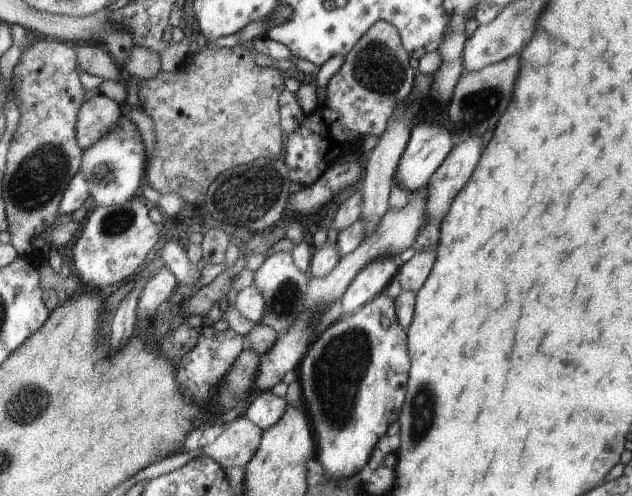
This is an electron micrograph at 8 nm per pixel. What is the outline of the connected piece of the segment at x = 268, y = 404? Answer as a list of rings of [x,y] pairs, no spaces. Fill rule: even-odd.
[[[271,391],[260,392],[251,403],[246,410],[245,417],[261,430],[274,426],[287,408],[286,397],[280,398]]]

